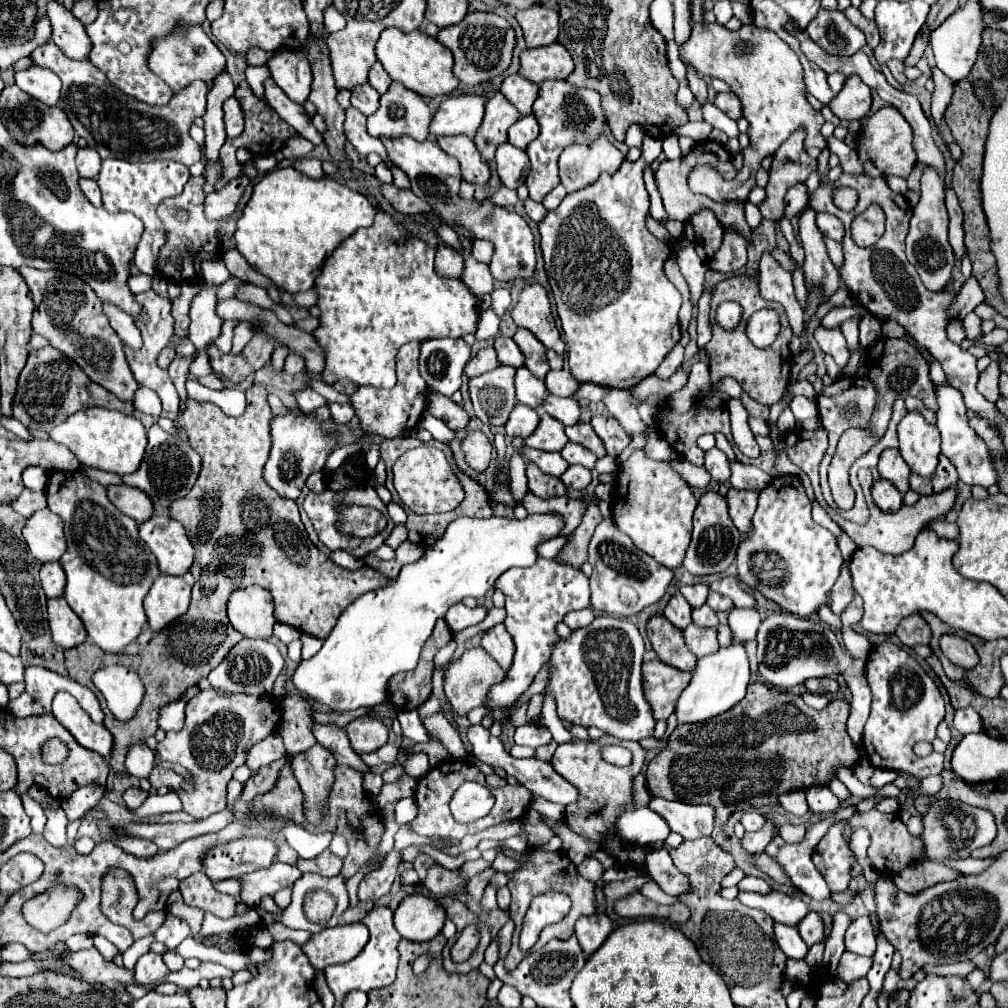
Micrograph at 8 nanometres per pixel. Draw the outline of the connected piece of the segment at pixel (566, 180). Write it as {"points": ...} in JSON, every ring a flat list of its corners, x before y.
{"points":[[603,135,591,143,573,143,559,157,559,177,567,191,587,187,601,171,613,173,625,155]]}

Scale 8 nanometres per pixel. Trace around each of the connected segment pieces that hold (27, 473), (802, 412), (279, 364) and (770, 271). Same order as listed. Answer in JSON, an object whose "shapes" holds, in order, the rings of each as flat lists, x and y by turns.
{"shapes":[[[27,467,23,471,23,483,31,491,45,491,47,469,43,469,43,467]],[[793,397,791,401,791,411,795,415,797,421,803,421,803,419,809,419,809,417,817,417,817,407,807,399,807,397]],[[275,347,273,355,271,355,271,367,273,367,273,371,283,369,283,361,285,361,287,355,289,355,287,353,287,347]],[[765,253,759,263,759,289,767,301,779,301,783,305,793,333,799,335,803,331,803,309,795,299,791,273,781,269,769,253]]]}

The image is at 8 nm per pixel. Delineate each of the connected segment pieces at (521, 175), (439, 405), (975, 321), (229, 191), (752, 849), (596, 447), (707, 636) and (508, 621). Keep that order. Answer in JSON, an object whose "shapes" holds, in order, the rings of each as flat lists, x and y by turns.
{"shapes":[[[503,143,497,147,495,159,497,159,497,173,503,185,509,189,517,189,525,181,529,171,527,153,517,147,511,147,511,143]],[[431,393,429,395,429,401,427,401,427,409,425,413,429,415,435,415,437,419,445,421,445,425,453,431,459,431,459,429,465,429,467,423,469,423,469,413,453,403,449,397,443,397,439,393]],[[973,313,963,319,963,329,965,329,967,339,977,341,977,339,983,337,983,333,981,333,981,319,977,315,973,315]],[[235,177,223,189,209,193,205,199,207,219,223,219,231,215,237,209,237,203,243,197,243,191,247,185,249,185,247,177]],[[769,819,769,821,767,821,767,827,759,829,757,833,745,833,745,837,741,839,741,847,743,847,743,851,749,853,749,855,763,853,765,847,767,847,767,843,769,843,771,837,773,837,775,827,777,827,777,825]],[[577,423,577,425,571,425,571,427,565,427,565,433,567,433,569,441,587,447,587,449,593,451,599,459,607,455,607,451,605,451,601,439,597,437,597,433,593,431,593,427,591,427,589,423]],[[689,625,685,631,683,631,683,637,685,637,685,645,689,647,689,651,699,659,699,657,705,657,705,655,711,655,719,649,719,643,717,643,717,631,715,629,703,629,703,627,697,627,697,625]],[[539,559,535,567,505,571,497,581,495,589,503,591,507,603,505,611,507,617,503,621,505,629,513,637,515,643,515,657,513,665,505,675,503,683,491,687,487,707,509,707,513,705,525,689,533,683,533,677,539,673,547,655,551,653,551,643,559,639,555,633,555,625,563,621,563,617,573,609,583,609,589,605,589,577,569,563,559,563,557,559]]]}

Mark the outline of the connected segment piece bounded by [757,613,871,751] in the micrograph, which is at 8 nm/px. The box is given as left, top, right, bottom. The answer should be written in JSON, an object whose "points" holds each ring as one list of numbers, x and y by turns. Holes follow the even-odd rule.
{"points":[[773,613,769,615,757,633,757,661,759,673,771,685,781,689,805,683,811,677,833,677,841,673,851,689,851,713,847,719,847,731,853,743,863,751,863,725,871,711,871,691,865,679,865,661,855,661,845,655,839,647,839,641,833,637,831,629,819,621,803,619,791,613],[825,673,825,675,823,675]]}

